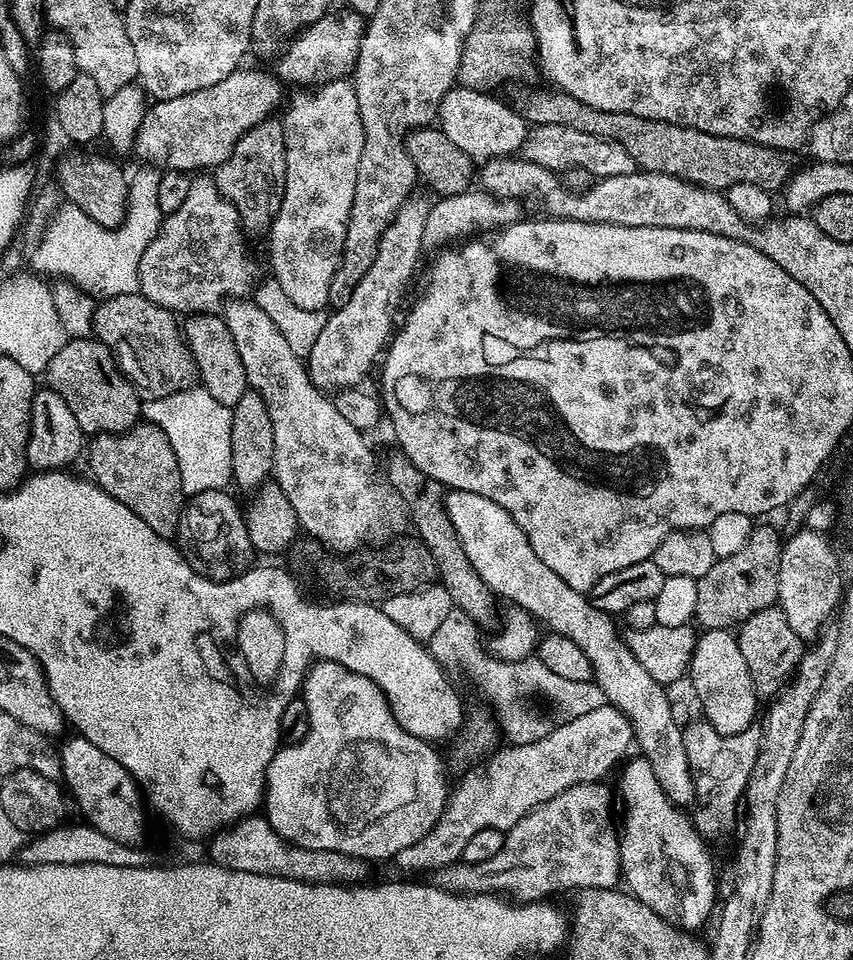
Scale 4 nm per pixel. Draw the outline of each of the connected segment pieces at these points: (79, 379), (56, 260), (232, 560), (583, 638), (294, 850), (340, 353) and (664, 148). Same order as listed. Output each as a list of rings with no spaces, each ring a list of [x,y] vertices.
[[[72,338],[65,343],[52,358],[46,369],[47,387],[55,390],[74,410],[74,418],[78,418],[78,426],[86,434],[115,434],[117,432],[127,432],[134,427],[141,419],[142,400],[136,397],[137,389],[134,387],[131,379],[125,373],[120,371],[120,365],[116,363],[116,358],[108,345],[95,338]]]
[[[141,169],[135,175],[132,174],[129,179],[127,212],[117,228],[99,226],[88,215],[82,213],[82,210],[70,203],[65,203],[56,210],[41,235],[40,247],[33,252],[30,258],[33,266],[31,269],[40,276],[54,275],[60,276],[56,278],[65,278],[69,283],[73,283],[89,295],[100,298],[117,296],[118,294],[132,294],[139,291],[138,266],[141,264],[142,254],[145,253],[146,246],[156,237],[164,217],[158,204],[158,184],[161,173],[156,170]]]
[[[224,490],[202,491],[191,495],[179,518],[176,545],[185,562],[200,576],[226,582],[245,571],[254,556],[247,519],[242,508]]]
[[[449,489],[445,493],[444,509],[455,528],[455,534],[459,538],[468,560],[489,589],[497,597],[501,598],[502,596],[508,599],[508,602],[515,607],[524,608],[531,613],[533,619],[542,624],[544,622],[549,627],[548,630],[555,635],[560,635],[565,640],[577,644],[582,650],[582,654],[586,654],[586,658],[590,658],[594,681],[605,692],[607,703],[616,707],[631,722],[633,730],[642,732],[648,728],[648,730],[654,730],[652,738],[666,736],[666,734],[660,734],[660,730],[662,730],[662,726],[668,726],[668,724],[664,724],[664,720],[669,720],[674,715],[674,709],[672,709],[671,702],[668,701],[667,694],[664,693],[667,692],[665,685],[657,684],[654,678],[642,668],[642,664],[636,660],[630,649],[625,647],[621,637],[619,635],[616,637],[612,633],[613,617],[609,613],[595,608],[585,593],[567,586],[566,582],[550,569],[550,566],[538,558],[529,544],[527,535],[504,507],[472,492]]]
[[[251,814],[227,827],[221,828],[207,841],[207,859],[213,864],[238,870],[246,874],[281,876],[287,880],[300,880],[304,884],[339,884],[352,886],[364,876],[365,861],[356,856],[347,856],[328,850],[306,850],[281,839],[268,825],[268,817]]]
[[[405,199],[401,203],[396,214],[392,216],[390,222],[384,228],[379,240],[375,241],[376,257],[373,264],[356,284],[352,285],[348,299],[342,307],[335,309],[331,315],[325,319],[322,326],[322,334],[314,342],[314,346],[309,350],[306,357],[306,371],[313,386],[332,394],[337,390],[355,388],[361,382],[360,379],[367,374],[372,363],[377,363],[378,357],[385,351],[390,337],[394,332],[392,324],[392,307],[396,304],[396,299],[400,296],[400,291],[404,288],[404,283],[412,276],[412,267],[416,264],[416,259],[420,256],[420,243],[425,243],[425,228],[427,226],[427,214],[429,201]]]
[[[530,88],[513,94],[510,104],[516,113],[527,121],[529,125],[568,126],[573,130],[580,130],[585,134],[592,134],[597,138],[608,139],[618,143],[630,154],[637,169],[645,172],[657,172],[685,180],[688,184],[697,184],[699,188],[713,190],[727,190],[736,183],[749,183],[758,186],[762,191],[776,194],[781,191],[790,173],[793,171],[791,155],[785,154],[779,148],[768,148],[764,144],[756,144],[752,140],[735,140],[729,136],[715,136],[697,128],[687,128],[684,124],[671,124],[665,120],[646,118],[629,112],[603,112],[594,106],[586,106],[586,102],[578,102],[569,92],[561,92],[549,88]]]

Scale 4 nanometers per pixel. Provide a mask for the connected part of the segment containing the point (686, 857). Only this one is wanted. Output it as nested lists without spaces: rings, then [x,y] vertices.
[[[637,756],[638,758],[632,759],[624,768],[620,776],[620,792],[618,788],[618,794],[622,796],[622,802],[625,806],[624,808],[624,818],[622,824],[620,822],[619,842],[620,842],[620,858],[621,858],[621,879],[620,886],[621,889],[627,893],[628,896],[634,897],[636,901],[644,903],[652,911],[658,913],[659,916],[664,917],[670,922],[675,922],[679,927],[685,930],[698,930],[696,928],[700,927],[708,918],[710,912],[715,911],[716,902],[714,906],[714,894],[716,892],[714,884],[714,870],[712,868],[712,862],[710,860],[709,854],[704,851],[705,843],[703,842],[699,831],[694,828],[691,822],[688,820],[685,811],[682,811],[679,807],[674,806],[669,798],[665,796],[653,770],[651,762],[644,756]]]

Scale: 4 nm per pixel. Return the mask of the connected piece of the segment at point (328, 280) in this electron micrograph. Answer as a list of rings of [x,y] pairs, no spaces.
[[[343,78],[332,80],[328,83],[313,87],[311,90],[300,90],[300,93],[292,100],[292,105],[284,112],[282,119],[282,135],[284,138],[284,150],[282,153],[282,164],[284,160],[284,176],[282,172],[282,184],[284,180],[284,193],[278,196],[278,203],[274,208],[274,215],[270,225],[268,236],[268,260],[272,263],[271,279],[282,286],[286,298],[294,302],[294,306],[302,306],[302,310],[321,311],[327,309],[330,304],[330,286],[336,273],[336,269],[342,263],[342,253],[344,250],[344,235],[348,232],[348,215],[351,210],[351,202],[354,201],[354,187],[352,179],[355,176],[356,157],[360,156],[363,146],[364,127],[362,118],[358,110],[358,94],[355,83],[351,79]]]

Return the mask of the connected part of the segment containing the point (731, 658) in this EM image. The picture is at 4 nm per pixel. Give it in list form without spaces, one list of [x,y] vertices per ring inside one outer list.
[[[708,628],[706,630],[708,631],[704,634],[701,633],[696,639],[688,669],[688,678],[692,680],[692,686],[699,704],[702,706],[705,721],[708,721],[715,730],[723,735],[736,735],[755,721],[758,697],[753,690],[753,682],[750,680],[750,672],[742,655],[739,639],[733,633],[731,635],[726,632],[728,630],[724,628]]]

